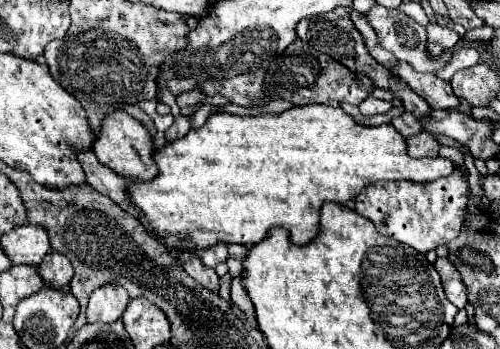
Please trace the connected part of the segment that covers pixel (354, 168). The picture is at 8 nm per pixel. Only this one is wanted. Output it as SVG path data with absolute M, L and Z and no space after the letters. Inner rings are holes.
M327 104L293 106L281 114L211 114L201 128L189 130L187 136L167 142L163 148L155 148L153 154L159 174L147 182L133 180L127 196L159 240L163 240L163 236L171 236L171 242L163 240L163 246L167 246L167 254L171 256L173 252L201 254L211 246L237 242L237 234L267 234L273 226L287 228L291 238L313 238L313 234L319 232L319 206L323 202L347 204L367 184L379 180L431 182L453 172L453 162L447 158L413 160L407 154L405 138L391 124L359 126L341 108ZM231 224L235 224L235 238L229 234Z

